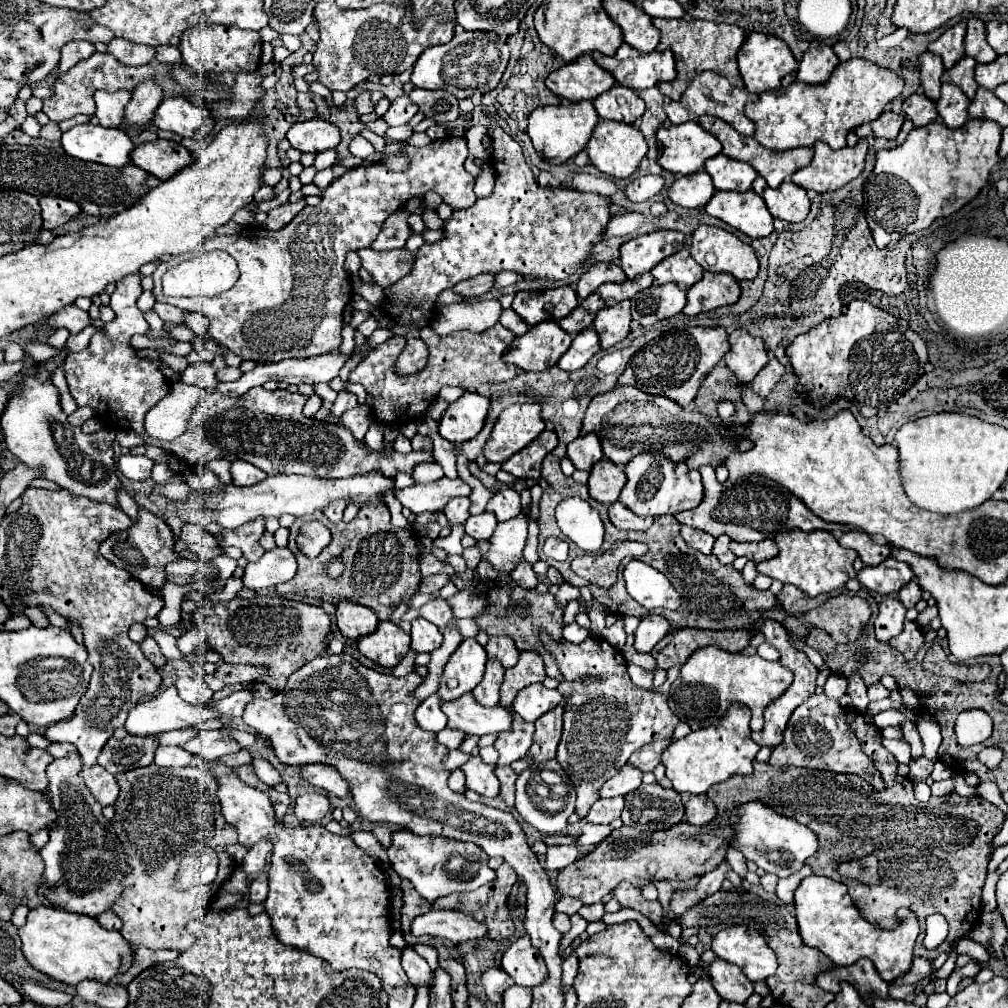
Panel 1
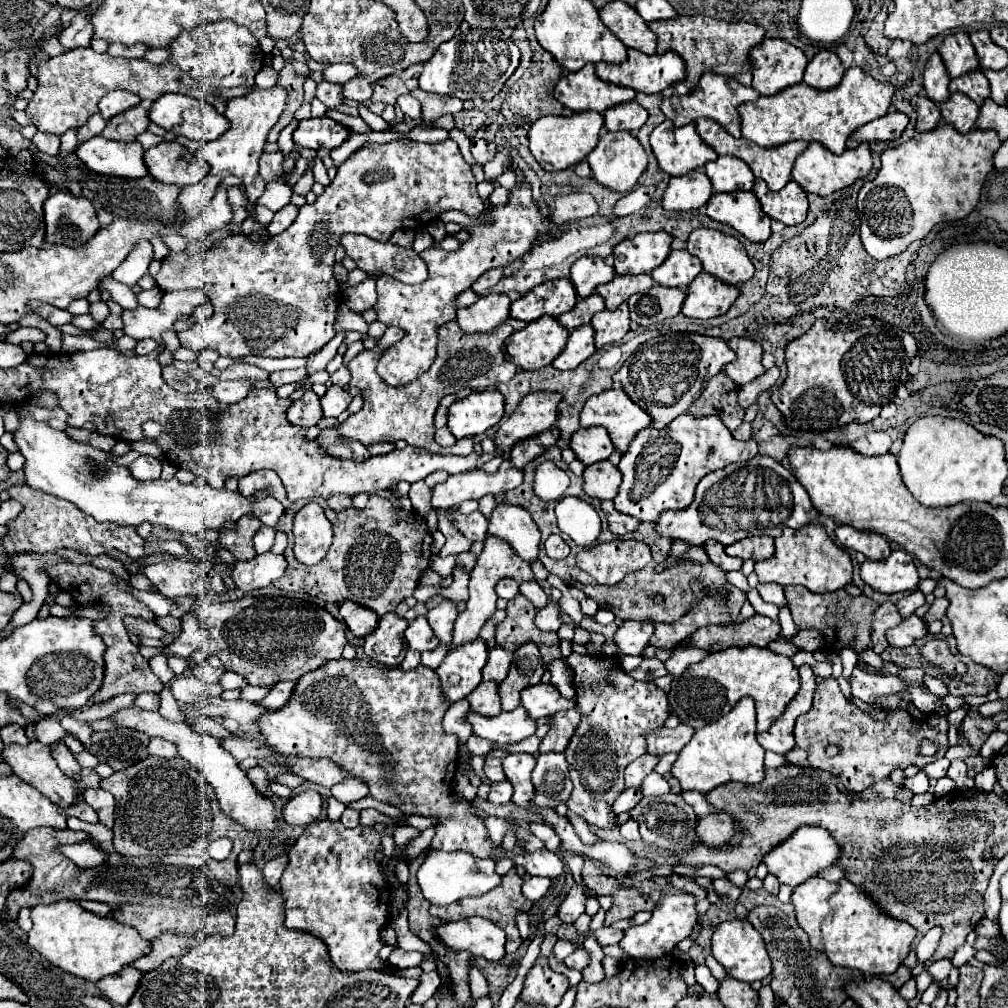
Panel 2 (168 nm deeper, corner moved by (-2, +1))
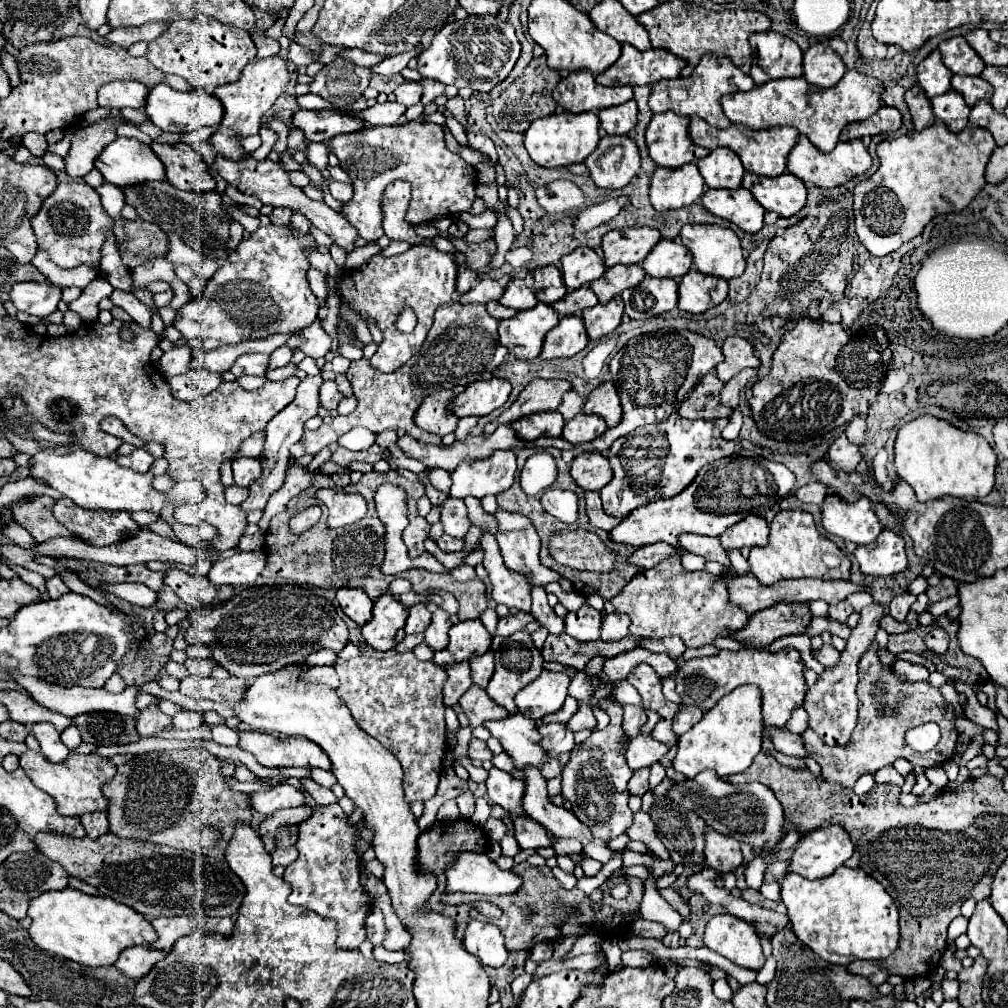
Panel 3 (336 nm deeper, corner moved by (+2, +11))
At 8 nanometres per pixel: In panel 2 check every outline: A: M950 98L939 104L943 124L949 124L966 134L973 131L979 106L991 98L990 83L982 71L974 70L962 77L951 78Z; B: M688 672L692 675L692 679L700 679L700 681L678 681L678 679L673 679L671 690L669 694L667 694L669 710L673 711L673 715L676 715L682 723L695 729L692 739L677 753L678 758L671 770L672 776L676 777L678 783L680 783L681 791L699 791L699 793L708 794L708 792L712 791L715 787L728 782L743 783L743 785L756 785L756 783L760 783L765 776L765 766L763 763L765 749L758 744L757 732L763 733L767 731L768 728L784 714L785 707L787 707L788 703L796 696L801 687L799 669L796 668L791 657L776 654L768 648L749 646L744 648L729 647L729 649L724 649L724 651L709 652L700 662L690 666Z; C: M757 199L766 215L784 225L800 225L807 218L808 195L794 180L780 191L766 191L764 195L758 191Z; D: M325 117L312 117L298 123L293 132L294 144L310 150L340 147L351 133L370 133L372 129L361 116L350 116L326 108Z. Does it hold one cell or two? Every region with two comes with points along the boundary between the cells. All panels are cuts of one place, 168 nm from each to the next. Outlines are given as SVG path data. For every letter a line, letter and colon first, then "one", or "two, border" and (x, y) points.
A: two, border (951, 93), (958, 91), (966, 94), (979, 105)
B: two, border (695, 730), (725, 714), (747, 695), (754, 701), (756, 707), (757, 731)
C: one
D: two, border (325, 116), (344, 124), (352, 132)

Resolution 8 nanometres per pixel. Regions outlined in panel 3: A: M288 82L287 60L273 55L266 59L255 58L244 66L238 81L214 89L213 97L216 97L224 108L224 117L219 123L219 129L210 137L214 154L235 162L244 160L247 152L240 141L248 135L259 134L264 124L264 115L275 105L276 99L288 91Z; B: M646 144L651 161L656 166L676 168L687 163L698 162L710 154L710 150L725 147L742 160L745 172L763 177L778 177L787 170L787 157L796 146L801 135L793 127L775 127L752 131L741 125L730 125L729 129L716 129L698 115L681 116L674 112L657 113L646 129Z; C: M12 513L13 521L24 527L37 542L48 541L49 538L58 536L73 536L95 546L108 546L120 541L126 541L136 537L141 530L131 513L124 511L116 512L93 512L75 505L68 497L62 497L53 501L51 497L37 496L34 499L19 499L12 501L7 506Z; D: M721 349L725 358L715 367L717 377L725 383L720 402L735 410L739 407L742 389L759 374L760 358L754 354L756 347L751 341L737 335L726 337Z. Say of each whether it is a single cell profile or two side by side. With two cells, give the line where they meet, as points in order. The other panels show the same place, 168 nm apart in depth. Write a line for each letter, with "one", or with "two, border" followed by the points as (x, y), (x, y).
A: one
B: two, border (690, 116), (687, 133), (696, 144), (709, 150)
C: two, border (54, 501), (49, 506), (51, 515), (70, 534)
D: two, border (758, 368), (746, 367), (734, 374), (725, 384)

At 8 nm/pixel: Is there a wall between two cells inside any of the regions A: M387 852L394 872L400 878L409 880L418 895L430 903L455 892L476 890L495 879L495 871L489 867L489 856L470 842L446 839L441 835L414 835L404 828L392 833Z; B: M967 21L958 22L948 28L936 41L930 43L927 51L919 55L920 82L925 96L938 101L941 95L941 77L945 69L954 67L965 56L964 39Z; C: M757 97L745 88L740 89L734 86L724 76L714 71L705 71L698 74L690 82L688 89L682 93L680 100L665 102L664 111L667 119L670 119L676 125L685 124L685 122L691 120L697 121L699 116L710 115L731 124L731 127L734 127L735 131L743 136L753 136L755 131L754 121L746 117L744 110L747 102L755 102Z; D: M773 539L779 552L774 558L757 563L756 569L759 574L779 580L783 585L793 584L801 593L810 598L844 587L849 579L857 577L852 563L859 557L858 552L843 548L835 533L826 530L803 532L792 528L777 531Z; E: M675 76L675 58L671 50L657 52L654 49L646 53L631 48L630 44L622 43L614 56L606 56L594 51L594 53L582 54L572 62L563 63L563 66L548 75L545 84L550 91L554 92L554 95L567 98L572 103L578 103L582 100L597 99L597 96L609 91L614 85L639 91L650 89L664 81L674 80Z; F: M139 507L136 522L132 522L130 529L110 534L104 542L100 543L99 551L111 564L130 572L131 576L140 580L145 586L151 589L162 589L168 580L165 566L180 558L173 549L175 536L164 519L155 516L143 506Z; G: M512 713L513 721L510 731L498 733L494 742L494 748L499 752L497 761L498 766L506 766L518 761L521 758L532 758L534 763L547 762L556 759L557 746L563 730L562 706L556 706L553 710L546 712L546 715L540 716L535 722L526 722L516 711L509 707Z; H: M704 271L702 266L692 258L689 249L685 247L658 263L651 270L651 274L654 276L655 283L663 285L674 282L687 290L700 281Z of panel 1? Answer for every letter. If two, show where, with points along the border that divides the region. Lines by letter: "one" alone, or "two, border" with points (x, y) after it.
A: one
B: two, border (927, 51), (935, 53), (941, 59), (944, 69)
C: one
D: one
E: two, border (591, 53), (591, 57), (615, 79), (617, 84)
F: one
G: two, border (533, 722), (532, 739), (525, 757)
H: one

